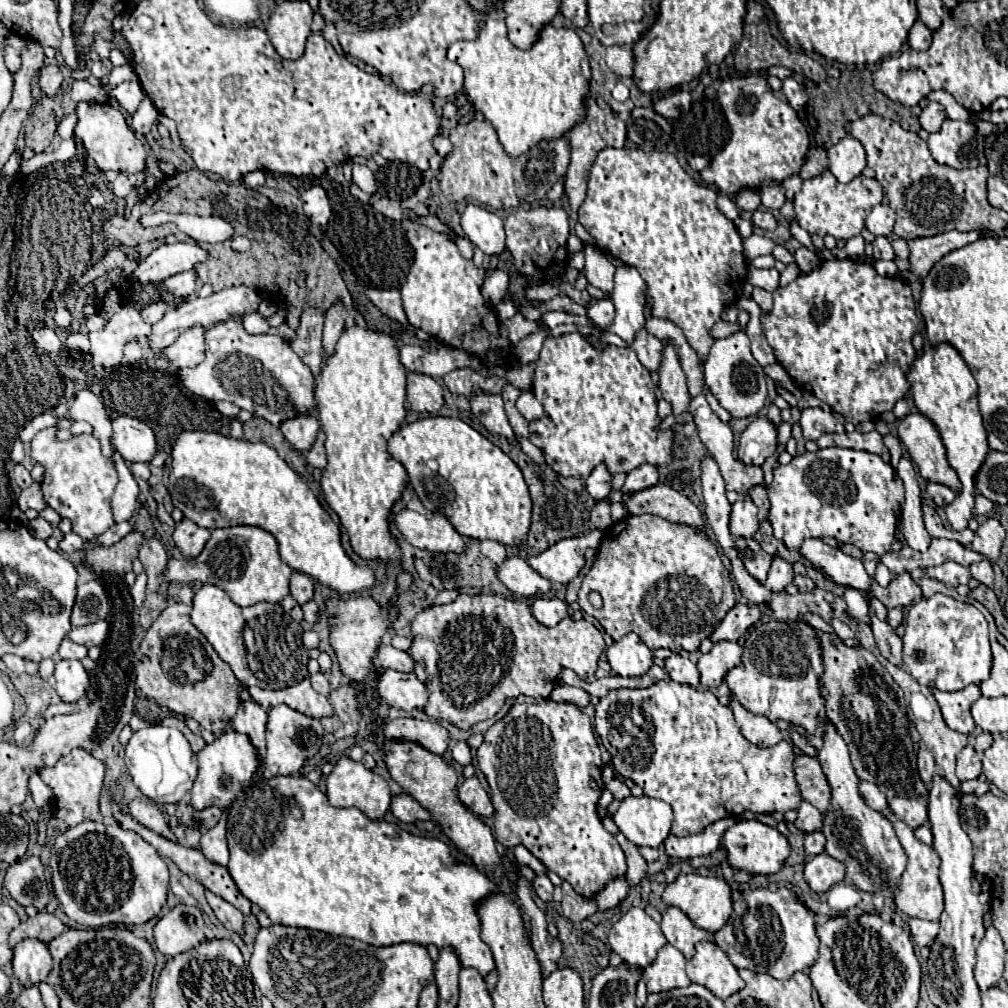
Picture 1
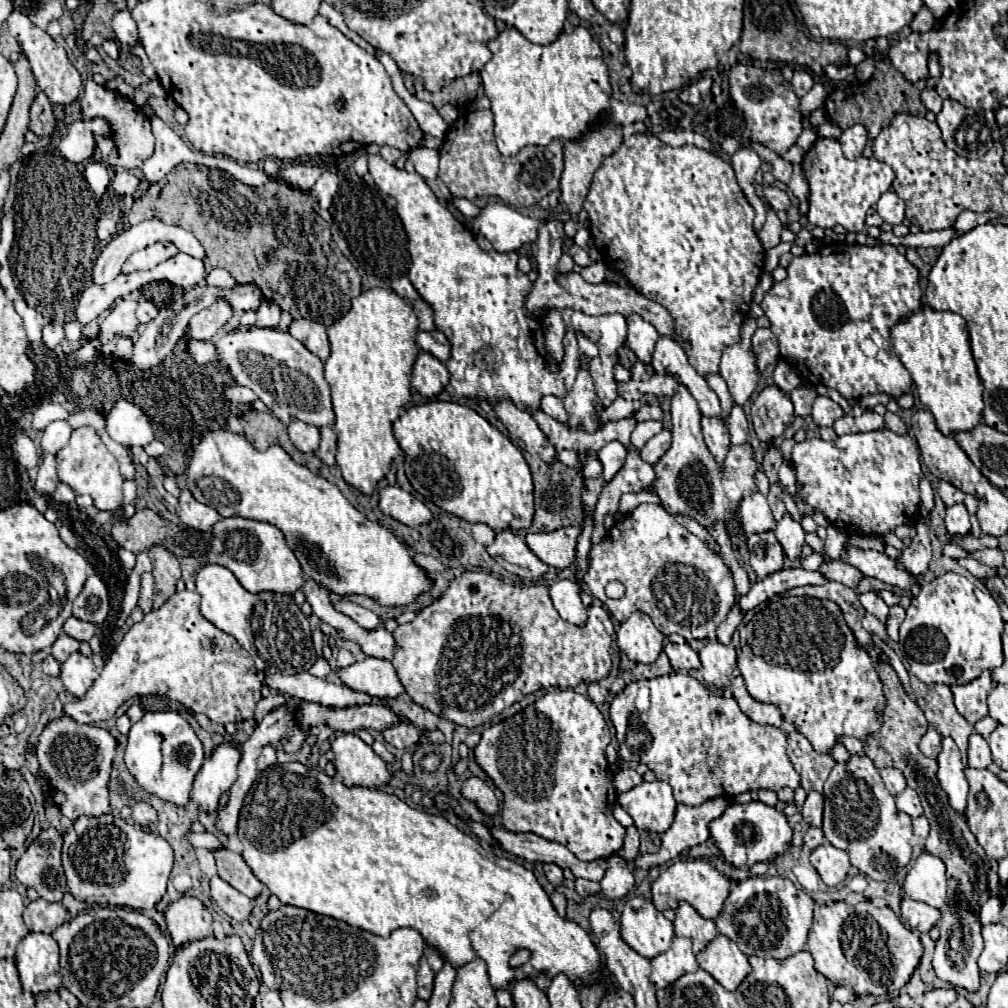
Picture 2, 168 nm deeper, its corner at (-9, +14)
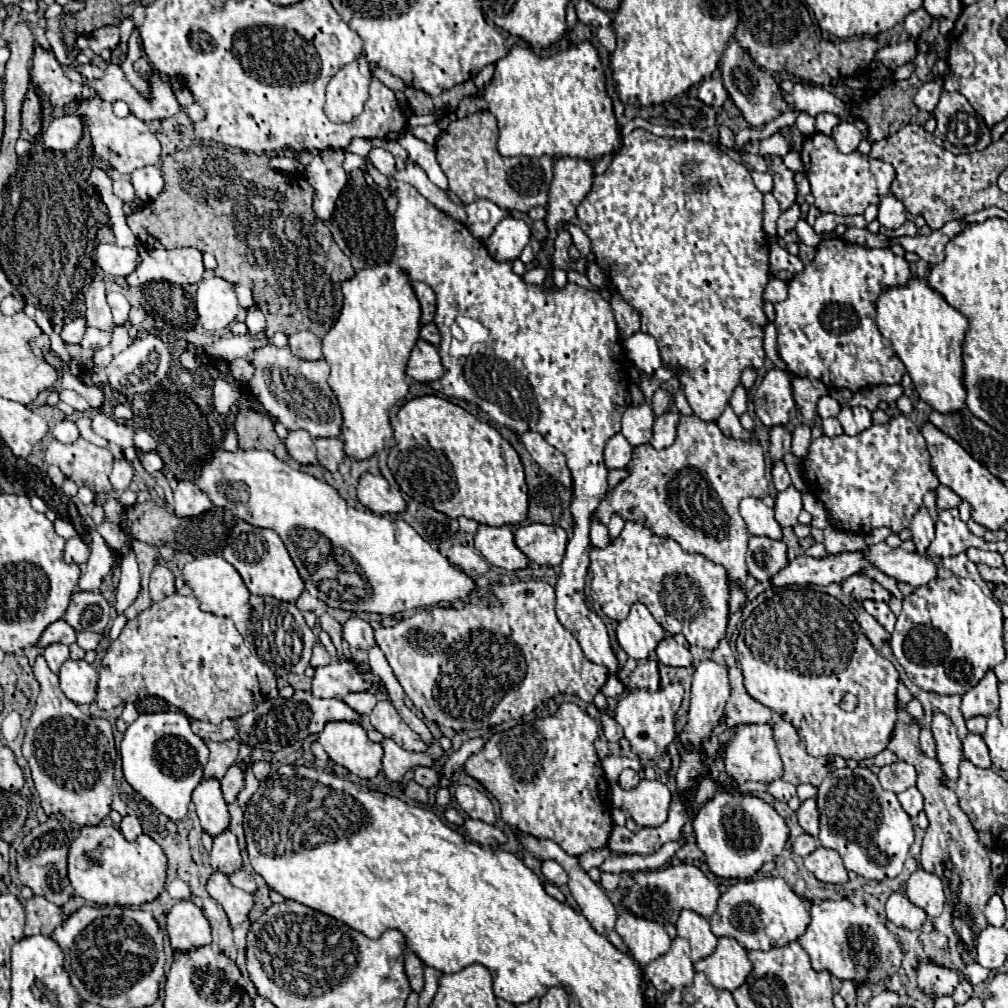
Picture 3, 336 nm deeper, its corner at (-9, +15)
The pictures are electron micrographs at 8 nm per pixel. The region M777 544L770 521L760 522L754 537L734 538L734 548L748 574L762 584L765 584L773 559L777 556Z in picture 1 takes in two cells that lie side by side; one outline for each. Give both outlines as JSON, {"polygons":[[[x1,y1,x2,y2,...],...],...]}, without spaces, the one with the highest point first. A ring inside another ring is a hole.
{"polygons":[[[770,521,760,522,760,527,755,532,754,538,758,541,763,551,772,555,773,558,777,556,778,539,775,539]],[[754,537,734,538,734,548,745,569,747,569,748,574,751,574,759,583,765,584,774,559,772,555,763,551]]]}

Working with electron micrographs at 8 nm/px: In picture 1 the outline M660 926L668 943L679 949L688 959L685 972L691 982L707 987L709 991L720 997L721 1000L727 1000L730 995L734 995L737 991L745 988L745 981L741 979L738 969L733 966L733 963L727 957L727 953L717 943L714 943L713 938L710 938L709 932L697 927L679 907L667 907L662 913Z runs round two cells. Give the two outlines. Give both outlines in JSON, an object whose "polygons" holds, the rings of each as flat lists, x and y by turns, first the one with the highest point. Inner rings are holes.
{"polygons":[[[667,907,662,913,660,926,668,943,679,949,688,960,695,954,697,942,710,939,709,932,697,927,679,907]],[[713,938,697,942,695,950,685,968,691,982,707,987,721,1000,727,1000,730,995,745,988,745,981,741,979,738,969]]]}

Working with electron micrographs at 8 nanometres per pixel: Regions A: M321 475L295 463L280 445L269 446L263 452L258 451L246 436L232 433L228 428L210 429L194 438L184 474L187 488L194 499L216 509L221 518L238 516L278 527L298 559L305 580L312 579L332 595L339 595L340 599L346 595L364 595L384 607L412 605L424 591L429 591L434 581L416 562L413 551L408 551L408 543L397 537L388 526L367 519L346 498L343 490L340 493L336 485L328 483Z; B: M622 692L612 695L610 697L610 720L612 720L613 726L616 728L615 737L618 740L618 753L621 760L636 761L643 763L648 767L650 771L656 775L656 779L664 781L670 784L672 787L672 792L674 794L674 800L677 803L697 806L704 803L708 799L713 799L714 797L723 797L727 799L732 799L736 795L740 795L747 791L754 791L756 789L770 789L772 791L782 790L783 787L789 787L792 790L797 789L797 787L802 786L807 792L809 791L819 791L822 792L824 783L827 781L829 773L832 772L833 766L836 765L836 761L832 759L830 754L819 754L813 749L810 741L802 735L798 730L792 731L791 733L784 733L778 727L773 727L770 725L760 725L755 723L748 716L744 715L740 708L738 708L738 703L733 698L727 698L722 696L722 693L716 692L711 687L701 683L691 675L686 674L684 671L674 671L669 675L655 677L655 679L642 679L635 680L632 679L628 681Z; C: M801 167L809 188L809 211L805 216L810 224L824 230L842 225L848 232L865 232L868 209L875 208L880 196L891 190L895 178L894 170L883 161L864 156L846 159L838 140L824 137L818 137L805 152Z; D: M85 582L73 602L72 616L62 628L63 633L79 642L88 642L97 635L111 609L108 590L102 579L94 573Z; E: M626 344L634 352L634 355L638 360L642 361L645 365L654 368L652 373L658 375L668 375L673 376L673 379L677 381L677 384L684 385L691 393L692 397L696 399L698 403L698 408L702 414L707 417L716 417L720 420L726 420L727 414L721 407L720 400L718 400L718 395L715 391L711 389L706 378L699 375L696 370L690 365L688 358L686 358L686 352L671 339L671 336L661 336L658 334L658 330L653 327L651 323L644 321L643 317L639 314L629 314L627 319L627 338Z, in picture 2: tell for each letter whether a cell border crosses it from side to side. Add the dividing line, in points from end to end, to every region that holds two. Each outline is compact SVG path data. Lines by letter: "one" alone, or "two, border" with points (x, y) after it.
A: one
B: two, border (786, 734), (786, 753), (793, 769), (799, 776), (800, 785)
C: one
D: two, border (72, 616), (93, 622), (99, 627)
E: two, border (660, 335), (652, 350), (650, 366)

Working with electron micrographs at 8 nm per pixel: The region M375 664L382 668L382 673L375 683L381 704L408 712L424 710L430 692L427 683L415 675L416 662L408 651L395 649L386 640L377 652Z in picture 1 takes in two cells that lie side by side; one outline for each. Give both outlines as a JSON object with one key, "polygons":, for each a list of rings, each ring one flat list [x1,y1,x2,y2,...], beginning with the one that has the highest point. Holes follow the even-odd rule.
{"polygons":[[[386,640,377,652,375,664,382,670,391,669,399,672,412,673,415,671,416,662,408,651,395,649,390,642]],[[382,670,375,687,381,704,408,712,424,710,430,697,427,683,421,681,414,672]]]}

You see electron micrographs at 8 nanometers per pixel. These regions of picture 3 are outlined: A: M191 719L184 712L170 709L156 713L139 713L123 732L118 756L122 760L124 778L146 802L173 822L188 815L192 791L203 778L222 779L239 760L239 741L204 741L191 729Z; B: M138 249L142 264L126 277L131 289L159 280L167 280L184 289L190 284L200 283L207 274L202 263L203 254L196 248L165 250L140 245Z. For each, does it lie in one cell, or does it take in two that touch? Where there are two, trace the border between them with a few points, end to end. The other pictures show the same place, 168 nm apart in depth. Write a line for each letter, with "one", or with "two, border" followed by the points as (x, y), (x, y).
A: two, border (205, 741), (204, 743), (208, 748), (208, 756), (202, 771), (203, 777)
B: one

